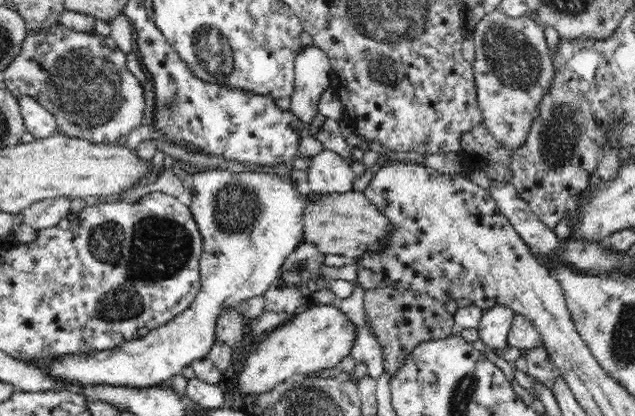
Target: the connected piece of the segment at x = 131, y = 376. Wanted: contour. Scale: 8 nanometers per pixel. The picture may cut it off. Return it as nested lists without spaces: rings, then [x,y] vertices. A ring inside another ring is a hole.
[[[182,161],[174,162],[179,178],[188,182],[194,189],[187,196],[190,211],[199,224],[203,236],[203,252],[199,260],[201,290],[196,298],[170,322],[150,330],[143,338],[124,342],[120,347],[111,350],[94,351],[91,354],[64,354],[50,358],[30,360],[29,366],[35,366],[47,376],[61,384],[76,385],[112,385],[148,389],[160,386],[169,378],[181,374],[181,369],[190,366],[194,361],[208,357],[212,346],[216,344],[215,326],[222,312],[236,309],[241,301],[260,296],[270,289],[272,282],[281,274],[281,266],[295,249],[302,243],[302,208],[296,182],[303,178],[294,174],[293,178],[277,173],[262,171],[230,172],[230,170],[191,170]]]

